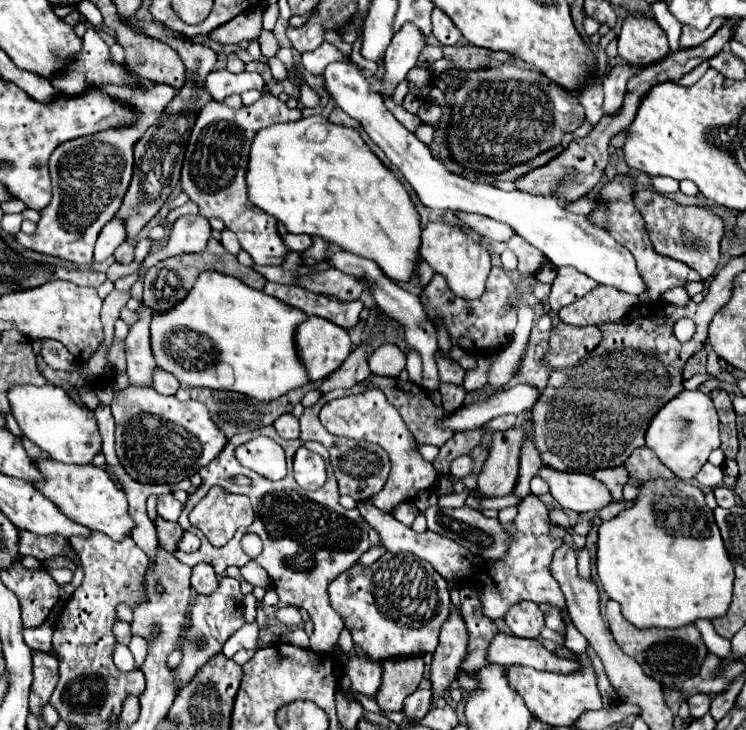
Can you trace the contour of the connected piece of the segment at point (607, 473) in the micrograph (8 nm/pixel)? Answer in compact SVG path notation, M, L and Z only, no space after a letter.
M615 466L615 468L603 468L603 470L597 470L593 472L593 476L603 482L611 492L613 492L613 500L621 500L621 490L623 490L623 484L627 484L629 480L629 472L625 466Z

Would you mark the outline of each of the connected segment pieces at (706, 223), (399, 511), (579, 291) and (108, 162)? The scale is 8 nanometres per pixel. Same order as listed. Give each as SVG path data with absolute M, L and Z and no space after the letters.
M641 190L637 192L637 210L645 220L645 228L655 252L691 266L701 274L703 280L715 272L719 264L719 244L725 234L725 222L711 208L681 206L655 190Z
M403 502L403 504L397 504L397 508L391 510L391 514L405 526L411 526L411 522L415 520L417 516L417 508L413 502Z
M571 266L559 268L553 288L551 288L551 296L549 296L551 310L559 312L563 306L577 302L579 298L583 298L589 290L593 290L597 286L599 284L595 280L591 280L589 276L581 274L579 270L575 270Z
M107 84L101 92L133 110L135 118L131 126L101 130L59 146L49 160L53 200L41 210L41 220L35 234L17 234L17 240L25 248L69 260L77 266L87 266L93 260L93 246L101 228L121 208L123 196L133 176L133 146L137 140L141 140L145 130L157 122L163 108L175 96L175 88L169 84L157 84L155 88L125 88Z

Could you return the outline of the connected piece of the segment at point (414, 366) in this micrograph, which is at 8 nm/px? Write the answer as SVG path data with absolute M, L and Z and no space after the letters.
M405 350L405 356L407 356L405 370L409 372L409 380L421 384L421 356L417 356L417 352L413 350Z

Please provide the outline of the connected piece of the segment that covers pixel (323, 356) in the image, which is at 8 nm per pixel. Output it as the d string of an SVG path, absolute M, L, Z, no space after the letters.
M309 316L297 330L297 352L313 382L333 374L353 352L349 332L325 318Z

